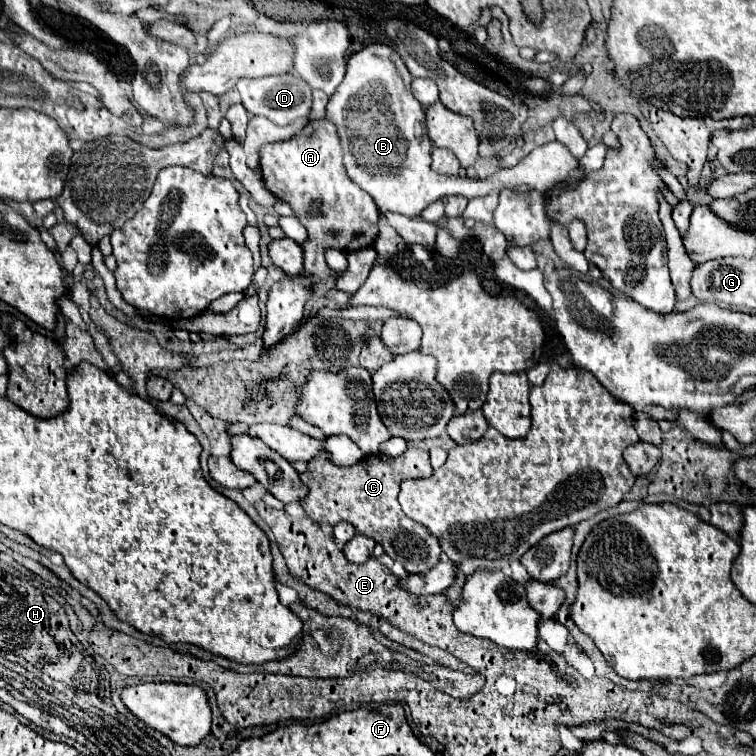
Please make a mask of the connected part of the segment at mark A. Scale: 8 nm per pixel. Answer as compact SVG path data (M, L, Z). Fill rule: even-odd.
M329 119L309 121L299 135L293 135L289 141L267 143L259 151L261 159L261 173L267 189L279 197L281 201L289 203L297 219L307 227L309 241L303 243L305 249L305 275L313 279L325 279L331 269L321 265L321 253L325 247L335 247L341 251L357 251L369 247L377 237L377 223L379 211L375 201L359 189L345 173L343 167L343 151L337 137L337 127ZM315 199L323 201L323 215L317 219L307 217L307 205Z

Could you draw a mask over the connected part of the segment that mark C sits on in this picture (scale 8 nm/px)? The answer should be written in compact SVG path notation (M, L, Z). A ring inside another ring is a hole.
M409 447L399 457L387 457L383 453L367 455L353 467L337 467L325 459L325 455L315 455L307 463L307 471L301 473L303 483L309 487L309 495L301 501L305 513L321 523L335 525L339 521L349 521L357 533L383 545L385 553L399 561L409 575L429 571L441 557L441 545L435 535L429 533L417 521L411 521L397 501L401 481L409 477L429 477L433 467L429 463L429 453L419 447Z

